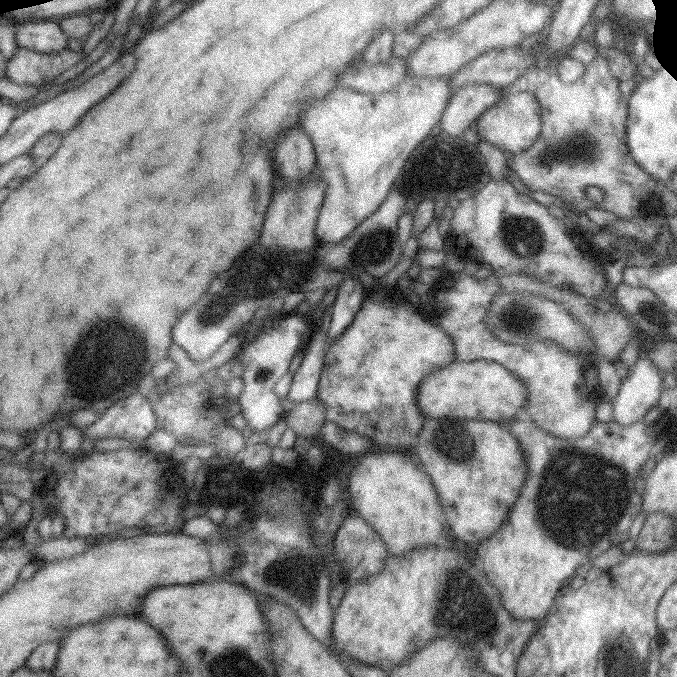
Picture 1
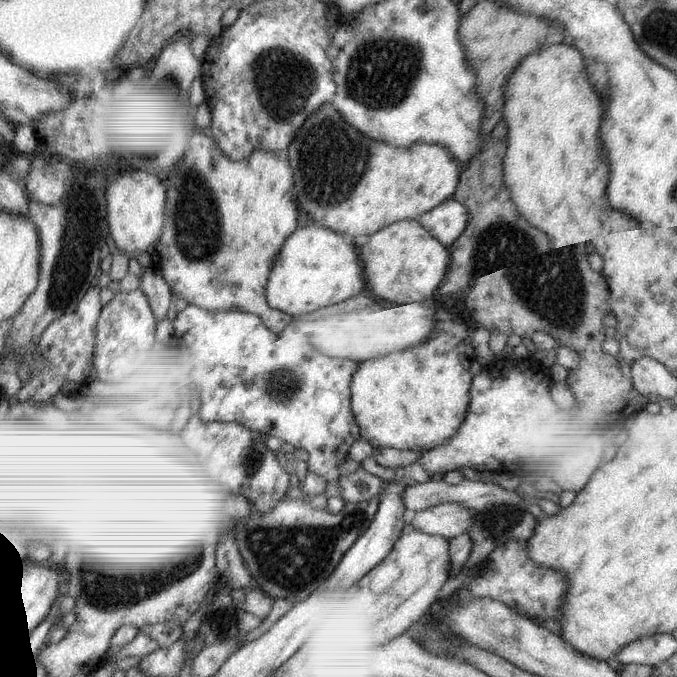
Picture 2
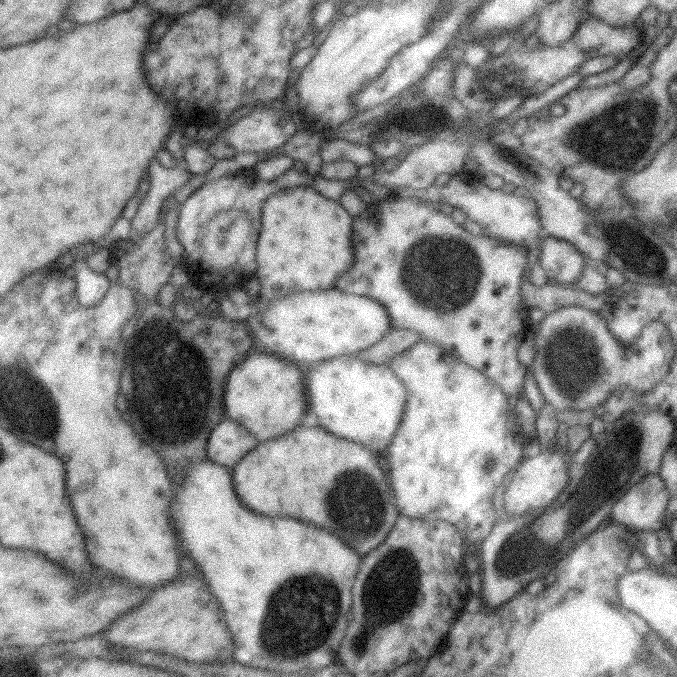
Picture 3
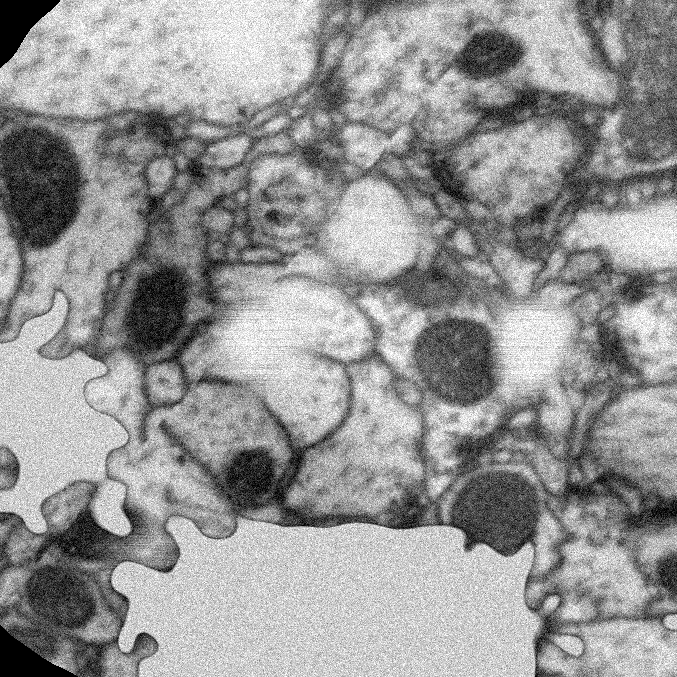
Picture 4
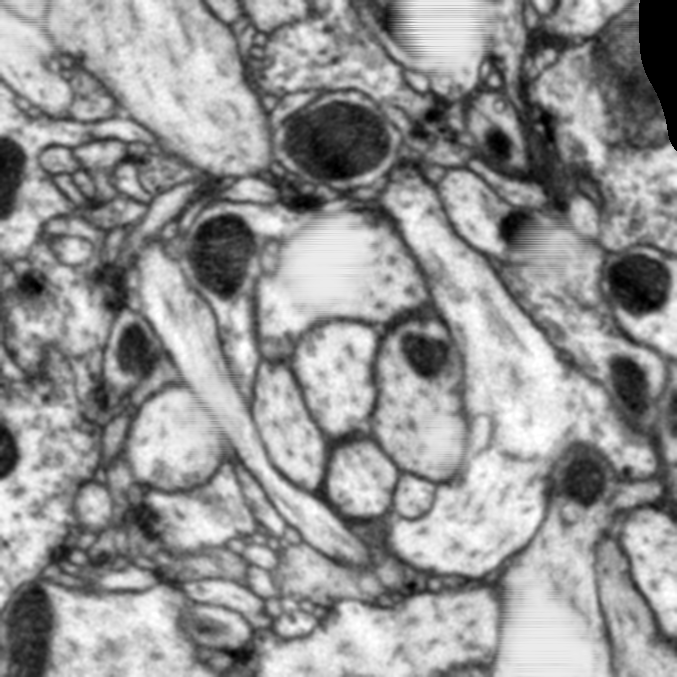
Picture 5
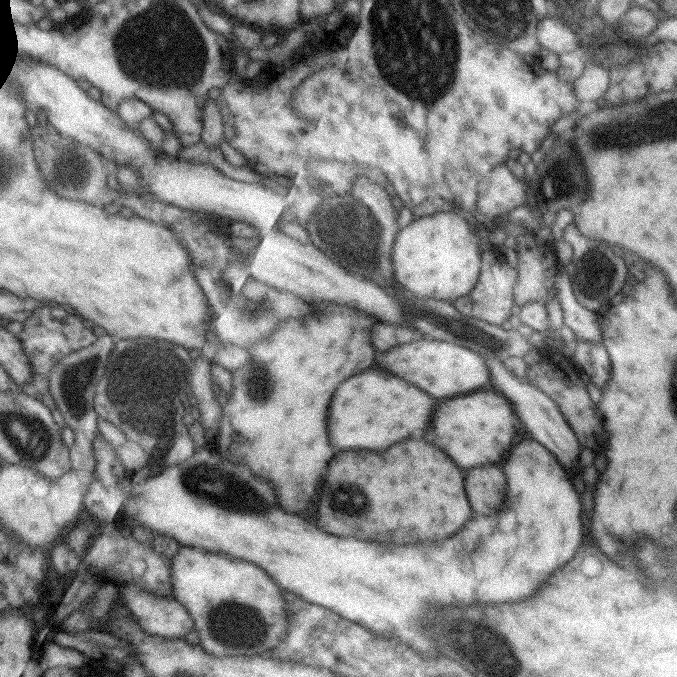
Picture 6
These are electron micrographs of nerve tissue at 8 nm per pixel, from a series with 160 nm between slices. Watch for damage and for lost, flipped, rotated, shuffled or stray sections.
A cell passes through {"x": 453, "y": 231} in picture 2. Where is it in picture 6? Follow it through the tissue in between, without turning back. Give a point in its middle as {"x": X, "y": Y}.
{"x": 487, "y": 487}

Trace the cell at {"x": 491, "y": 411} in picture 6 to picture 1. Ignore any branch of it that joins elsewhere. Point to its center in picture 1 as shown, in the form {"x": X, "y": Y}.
{"x": 402, "y": 503}

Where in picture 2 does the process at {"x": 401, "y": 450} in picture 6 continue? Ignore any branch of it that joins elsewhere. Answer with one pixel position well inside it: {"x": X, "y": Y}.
{"x": 361, "y": 186}

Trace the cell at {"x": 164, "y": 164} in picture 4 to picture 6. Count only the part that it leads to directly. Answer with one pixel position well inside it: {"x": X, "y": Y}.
{"x": 593, "y": 359}

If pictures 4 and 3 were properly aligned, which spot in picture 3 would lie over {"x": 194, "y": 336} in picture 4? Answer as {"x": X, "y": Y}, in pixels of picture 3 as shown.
{"x": 216, "y": 390}

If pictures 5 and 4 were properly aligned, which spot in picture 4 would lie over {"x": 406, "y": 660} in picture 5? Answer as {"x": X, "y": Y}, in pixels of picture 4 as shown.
{"x": 44, "y": 266}

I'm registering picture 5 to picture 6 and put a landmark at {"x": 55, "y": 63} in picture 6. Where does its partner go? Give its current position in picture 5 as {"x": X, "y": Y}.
{"x": 8, "y": 87}

